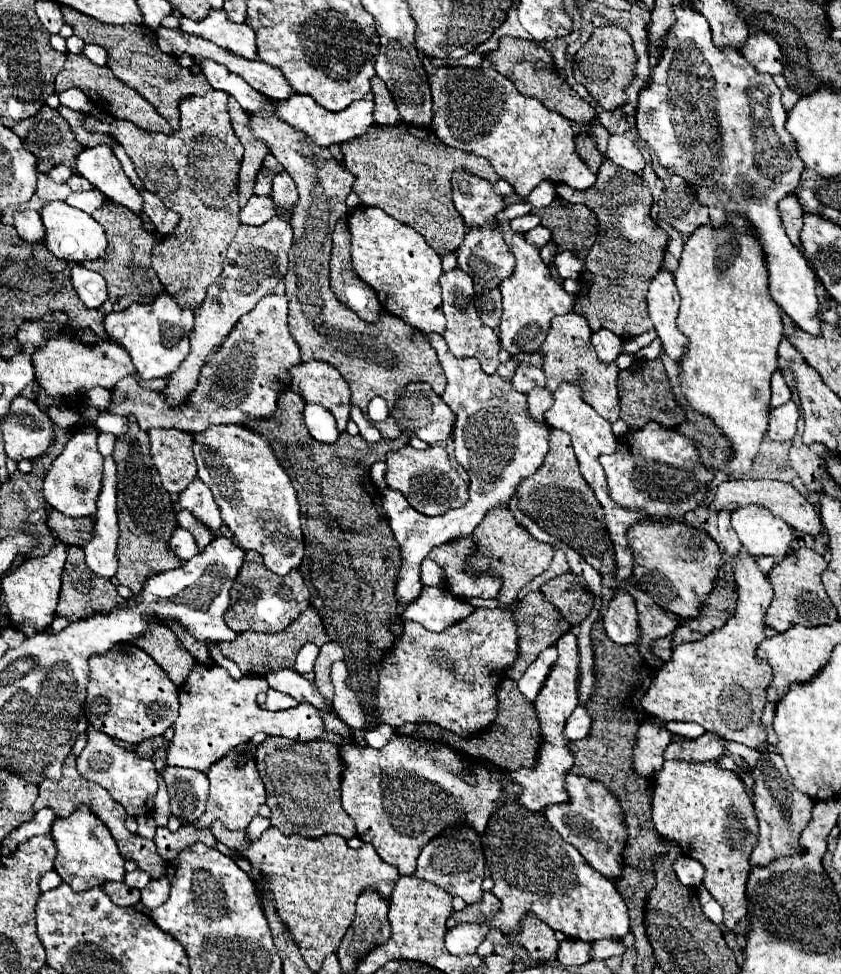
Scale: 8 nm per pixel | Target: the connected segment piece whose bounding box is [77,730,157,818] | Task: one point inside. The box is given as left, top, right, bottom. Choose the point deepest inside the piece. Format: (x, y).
(130, 780)

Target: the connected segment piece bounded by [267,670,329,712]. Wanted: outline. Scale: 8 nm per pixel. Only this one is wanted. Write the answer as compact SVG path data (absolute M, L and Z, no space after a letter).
M279 670L279 672L269 672L267 678L269 686L273 690L291 694L297 702L309 702L315 708L321 708L323 712L327 712L327 704L323 700L323 696L317 692L317 688L313 688L313 684L309 680L305 680L299 672L295 670Z

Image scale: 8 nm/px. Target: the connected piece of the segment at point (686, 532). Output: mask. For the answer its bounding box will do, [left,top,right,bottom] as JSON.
[627,520,721,618]

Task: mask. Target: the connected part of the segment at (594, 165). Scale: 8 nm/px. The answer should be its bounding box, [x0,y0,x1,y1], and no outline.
[575,134,603,174]

